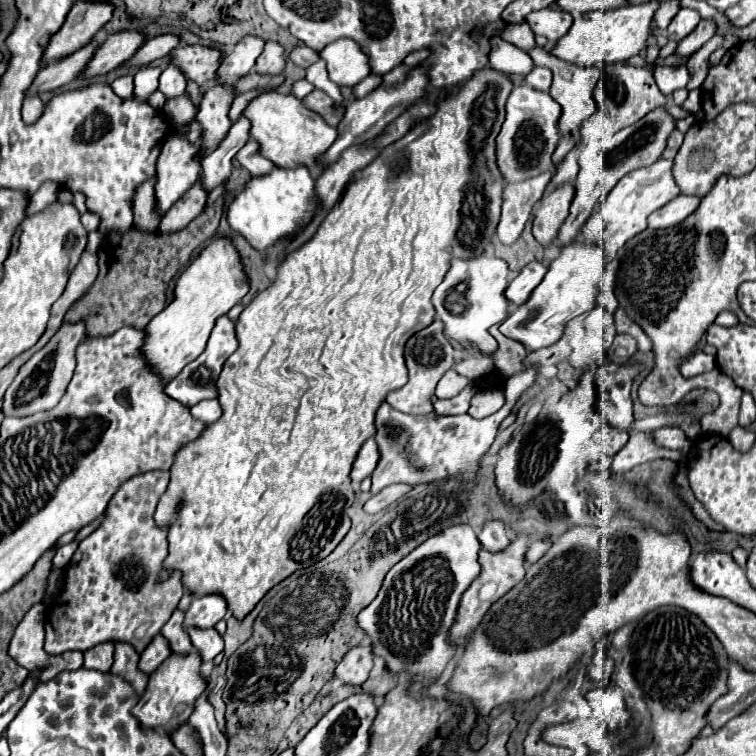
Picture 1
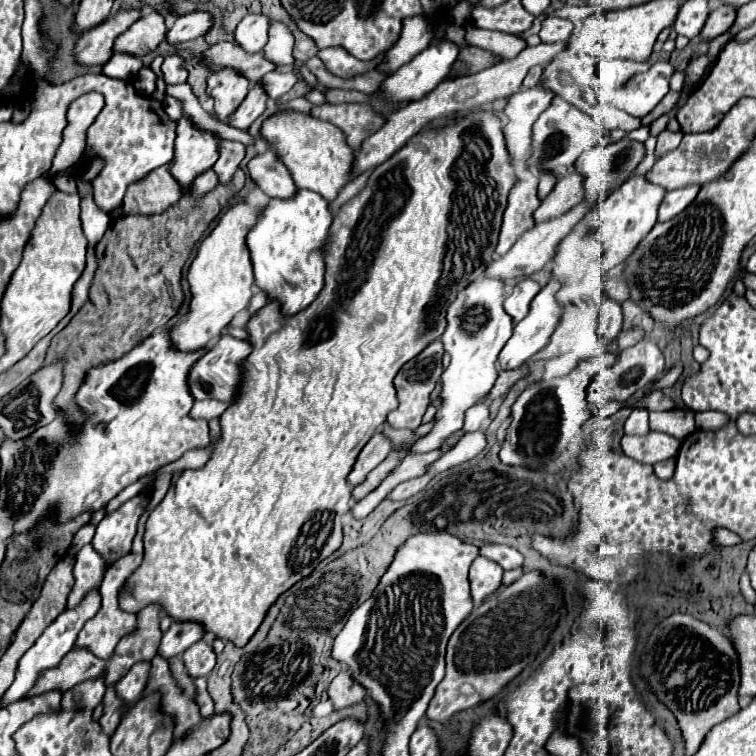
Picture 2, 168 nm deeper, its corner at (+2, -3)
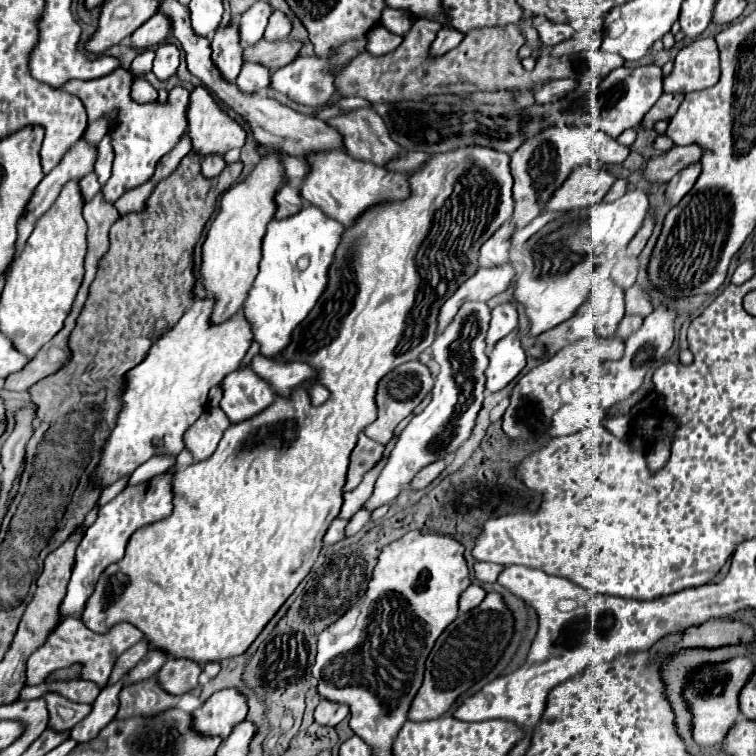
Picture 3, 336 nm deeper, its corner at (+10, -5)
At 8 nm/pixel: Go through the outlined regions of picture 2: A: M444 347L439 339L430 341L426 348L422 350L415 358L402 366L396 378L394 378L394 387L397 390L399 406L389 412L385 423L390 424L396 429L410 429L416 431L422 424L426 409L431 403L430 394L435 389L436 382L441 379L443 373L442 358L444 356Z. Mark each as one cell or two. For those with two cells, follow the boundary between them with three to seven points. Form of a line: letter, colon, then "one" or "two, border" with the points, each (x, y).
A: one

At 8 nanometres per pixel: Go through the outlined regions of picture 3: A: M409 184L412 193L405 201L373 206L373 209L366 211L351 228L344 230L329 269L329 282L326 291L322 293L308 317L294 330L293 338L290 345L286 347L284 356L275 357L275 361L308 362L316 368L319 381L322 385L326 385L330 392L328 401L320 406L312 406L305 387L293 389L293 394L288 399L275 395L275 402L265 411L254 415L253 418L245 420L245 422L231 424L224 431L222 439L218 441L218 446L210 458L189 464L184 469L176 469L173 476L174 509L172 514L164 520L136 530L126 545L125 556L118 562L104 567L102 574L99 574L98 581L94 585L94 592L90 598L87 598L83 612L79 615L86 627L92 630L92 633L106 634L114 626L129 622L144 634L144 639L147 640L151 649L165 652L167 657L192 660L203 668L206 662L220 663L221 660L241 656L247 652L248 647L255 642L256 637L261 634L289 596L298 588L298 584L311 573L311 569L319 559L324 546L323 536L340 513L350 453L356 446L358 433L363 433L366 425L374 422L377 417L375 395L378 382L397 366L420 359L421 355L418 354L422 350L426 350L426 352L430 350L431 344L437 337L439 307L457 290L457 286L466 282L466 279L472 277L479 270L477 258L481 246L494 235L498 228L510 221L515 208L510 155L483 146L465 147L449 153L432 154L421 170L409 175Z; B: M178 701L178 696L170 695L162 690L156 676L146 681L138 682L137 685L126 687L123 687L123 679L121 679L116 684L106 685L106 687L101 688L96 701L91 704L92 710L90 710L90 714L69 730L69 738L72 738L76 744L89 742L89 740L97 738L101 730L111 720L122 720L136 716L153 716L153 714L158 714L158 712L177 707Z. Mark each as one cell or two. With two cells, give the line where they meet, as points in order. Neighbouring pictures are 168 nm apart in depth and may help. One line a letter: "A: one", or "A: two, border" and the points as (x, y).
A: one
B: two, border (123, 687), (118, 695), (118, 709), (115, 713), (115, 718)

